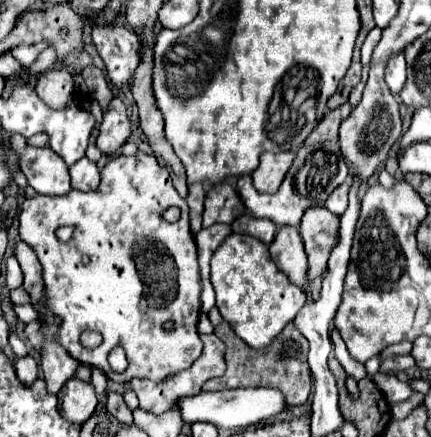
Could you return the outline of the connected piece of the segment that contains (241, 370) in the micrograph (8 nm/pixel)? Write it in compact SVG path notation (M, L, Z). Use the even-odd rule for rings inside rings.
M214 306L208 313L210 321L214 323L214 333L226 343L226 373L220 379L212 379L204 385L204 391L218 391L218 389L236 389L236 387L276 387L284 393L288 405L304 405L312 393L312 375L306 361L306 337L294 329L290 323L274 341L264 349L248 347L232 327L224 321L220 311Z

